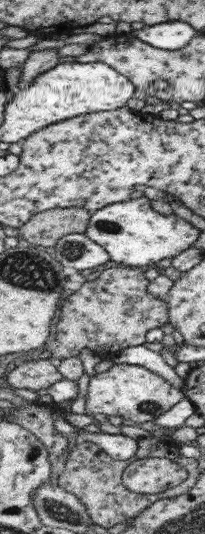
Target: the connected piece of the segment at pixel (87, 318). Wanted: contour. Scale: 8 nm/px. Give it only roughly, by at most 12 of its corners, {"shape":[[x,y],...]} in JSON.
{"shape":[[101,268],[62,302],[61,361],[142,345],[169,322],[145,269]]}

